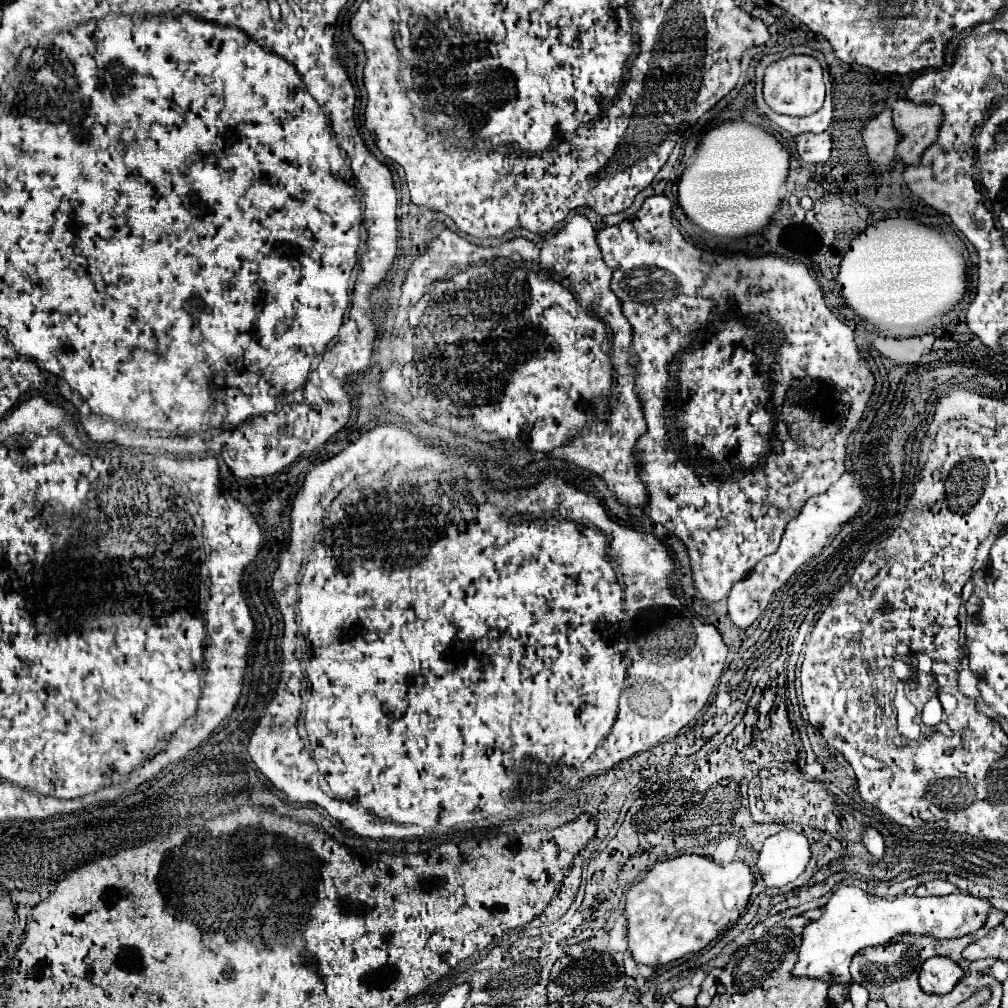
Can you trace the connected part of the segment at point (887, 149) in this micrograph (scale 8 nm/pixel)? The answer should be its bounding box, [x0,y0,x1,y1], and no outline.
[862,110,902,166]

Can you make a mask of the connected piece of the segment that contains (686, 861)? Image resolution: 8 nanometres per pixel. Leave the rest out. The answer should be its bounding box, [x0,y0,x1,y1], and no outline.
[626,854,756,966]

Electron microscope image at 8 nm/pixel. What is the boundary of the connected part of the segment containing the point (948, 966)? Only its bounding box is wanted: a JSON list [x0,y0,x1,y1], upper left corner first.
[920,958,964,994]

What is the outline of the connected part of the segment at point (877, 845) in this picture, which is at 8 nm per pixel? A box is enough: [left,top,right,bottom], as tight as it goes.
[862,828,884,858]

